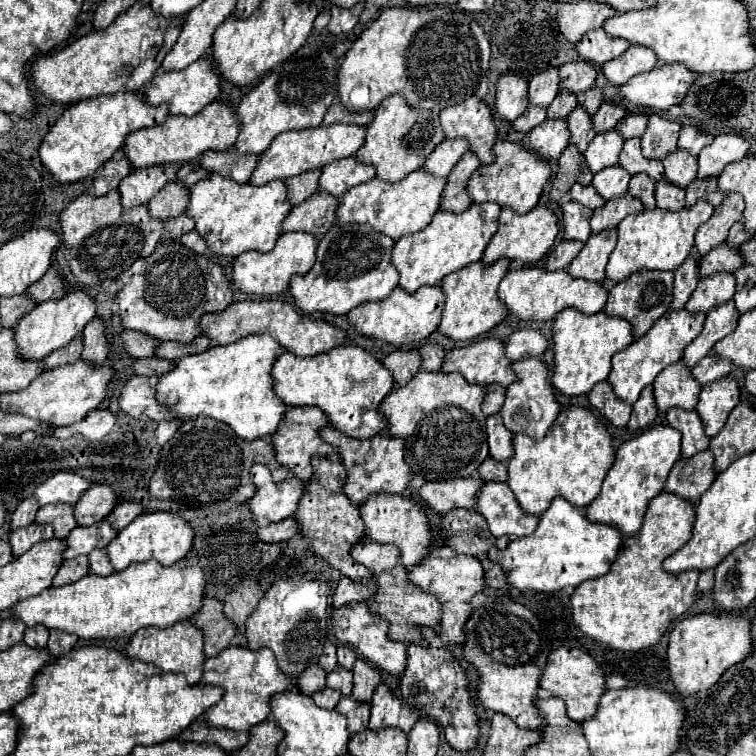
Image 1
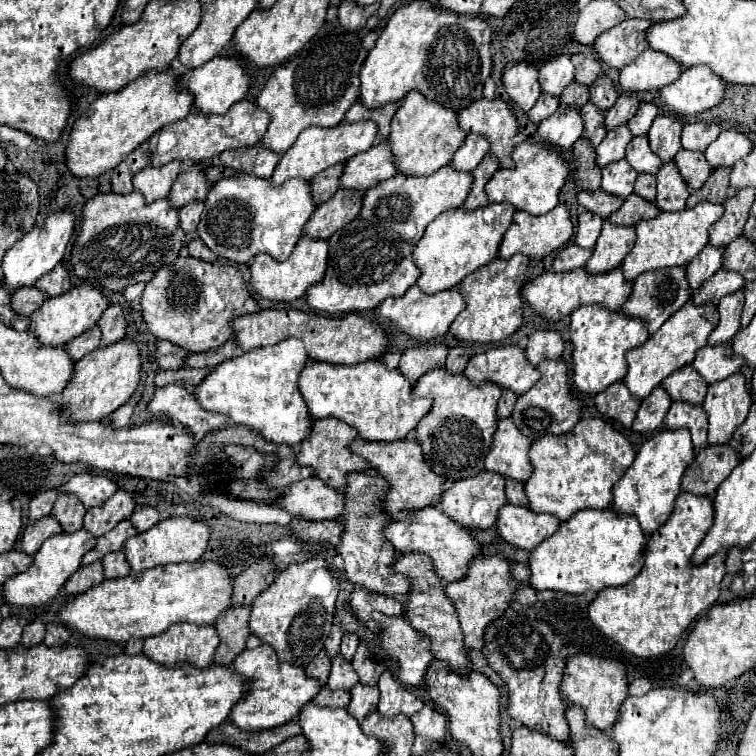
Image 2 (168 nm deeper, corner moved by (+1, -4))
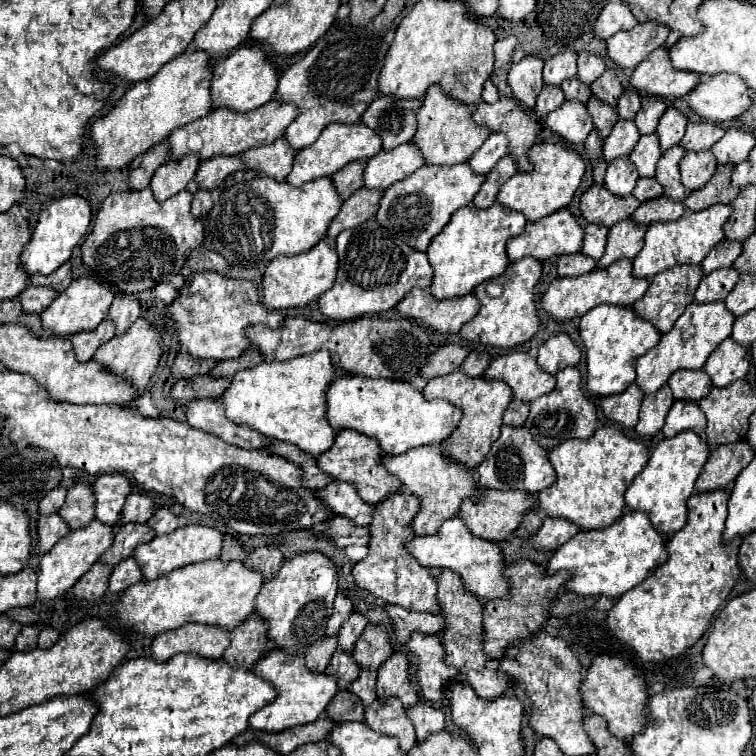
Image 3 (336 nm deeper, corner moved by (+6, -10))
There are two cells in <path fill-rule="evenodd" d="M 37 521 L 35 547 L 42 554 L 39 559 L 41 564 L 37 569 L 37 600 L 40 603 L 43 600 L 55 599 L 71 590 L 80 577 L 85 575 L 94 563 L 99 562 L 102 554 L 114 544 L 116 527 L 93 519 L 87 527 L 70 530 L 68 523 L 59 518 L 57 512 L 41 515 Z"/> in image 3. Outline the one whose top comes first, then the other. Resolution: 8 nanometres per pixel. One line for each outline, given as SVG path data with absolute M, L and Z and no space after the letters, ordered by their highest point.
M57 512L52 515L41 515L37 521L38 533L35 538L35 547L43 555L69 533L70 526L62 518L59 518Z
M93 519L87 527L70 530L48 553L43 554L39 559L41 564L37 569L38 603L55 599L71 590L80 577L85 575L94 563L99 562L102 554L114 544L115 532L115 526Z

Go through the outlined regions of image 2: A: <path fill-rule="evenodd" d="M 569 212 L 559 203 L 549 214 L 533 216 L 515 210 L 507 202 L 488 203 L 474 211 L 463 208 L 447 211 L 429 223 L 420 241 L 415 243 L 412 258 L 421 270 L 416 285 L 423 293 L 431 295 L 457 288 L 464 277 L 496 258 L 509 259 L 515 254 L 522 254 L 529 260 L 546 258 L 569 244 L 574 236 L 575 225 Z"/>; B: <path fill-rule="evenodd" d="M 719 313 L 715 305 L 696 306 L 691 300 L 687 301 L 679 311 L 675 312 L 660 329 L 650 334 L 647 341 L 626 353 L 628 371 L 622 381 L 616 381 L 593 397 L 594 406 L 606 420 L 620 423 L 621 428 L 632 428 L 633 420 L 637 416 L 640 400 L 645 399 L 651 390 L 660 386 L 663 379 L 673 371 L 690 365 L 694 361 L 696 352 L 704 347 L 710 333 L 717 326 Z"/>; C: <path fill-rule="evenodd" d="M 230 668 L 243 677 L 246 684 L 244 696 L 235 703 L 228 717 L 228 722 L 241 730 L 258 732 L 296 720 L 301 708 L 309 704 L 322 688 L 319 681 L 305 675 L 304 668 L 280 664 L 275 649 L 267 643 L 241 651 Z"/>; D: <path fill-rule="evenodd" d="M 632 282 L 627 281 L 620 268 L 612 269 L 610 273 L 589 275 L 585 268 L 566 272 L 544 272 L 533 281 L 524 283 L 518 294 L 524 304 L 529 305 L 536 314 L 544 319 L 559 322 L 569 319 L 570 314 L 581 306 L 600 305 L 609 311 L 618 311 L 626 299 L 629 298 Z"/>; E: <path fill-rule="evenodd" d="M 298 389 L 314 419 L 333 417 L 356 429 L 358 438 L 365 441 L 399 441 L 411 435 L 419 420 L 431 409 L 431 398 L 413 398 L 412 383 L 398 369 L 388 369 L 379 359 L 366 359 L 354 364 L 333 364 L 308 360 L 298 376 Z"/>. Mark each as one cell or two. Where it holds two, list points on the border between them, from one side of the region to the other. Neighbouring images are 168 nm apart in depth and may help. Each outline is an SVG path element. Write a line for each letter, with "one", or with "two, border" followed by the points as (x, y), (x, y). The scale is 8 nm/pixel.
A: two, border (515, 210), (512, 214), (511, 223), (504, 232), (497, 248), (498, 257)
B: two, border (622, 380), (626, 389), (639, 400)
C: one
D: one
E: one

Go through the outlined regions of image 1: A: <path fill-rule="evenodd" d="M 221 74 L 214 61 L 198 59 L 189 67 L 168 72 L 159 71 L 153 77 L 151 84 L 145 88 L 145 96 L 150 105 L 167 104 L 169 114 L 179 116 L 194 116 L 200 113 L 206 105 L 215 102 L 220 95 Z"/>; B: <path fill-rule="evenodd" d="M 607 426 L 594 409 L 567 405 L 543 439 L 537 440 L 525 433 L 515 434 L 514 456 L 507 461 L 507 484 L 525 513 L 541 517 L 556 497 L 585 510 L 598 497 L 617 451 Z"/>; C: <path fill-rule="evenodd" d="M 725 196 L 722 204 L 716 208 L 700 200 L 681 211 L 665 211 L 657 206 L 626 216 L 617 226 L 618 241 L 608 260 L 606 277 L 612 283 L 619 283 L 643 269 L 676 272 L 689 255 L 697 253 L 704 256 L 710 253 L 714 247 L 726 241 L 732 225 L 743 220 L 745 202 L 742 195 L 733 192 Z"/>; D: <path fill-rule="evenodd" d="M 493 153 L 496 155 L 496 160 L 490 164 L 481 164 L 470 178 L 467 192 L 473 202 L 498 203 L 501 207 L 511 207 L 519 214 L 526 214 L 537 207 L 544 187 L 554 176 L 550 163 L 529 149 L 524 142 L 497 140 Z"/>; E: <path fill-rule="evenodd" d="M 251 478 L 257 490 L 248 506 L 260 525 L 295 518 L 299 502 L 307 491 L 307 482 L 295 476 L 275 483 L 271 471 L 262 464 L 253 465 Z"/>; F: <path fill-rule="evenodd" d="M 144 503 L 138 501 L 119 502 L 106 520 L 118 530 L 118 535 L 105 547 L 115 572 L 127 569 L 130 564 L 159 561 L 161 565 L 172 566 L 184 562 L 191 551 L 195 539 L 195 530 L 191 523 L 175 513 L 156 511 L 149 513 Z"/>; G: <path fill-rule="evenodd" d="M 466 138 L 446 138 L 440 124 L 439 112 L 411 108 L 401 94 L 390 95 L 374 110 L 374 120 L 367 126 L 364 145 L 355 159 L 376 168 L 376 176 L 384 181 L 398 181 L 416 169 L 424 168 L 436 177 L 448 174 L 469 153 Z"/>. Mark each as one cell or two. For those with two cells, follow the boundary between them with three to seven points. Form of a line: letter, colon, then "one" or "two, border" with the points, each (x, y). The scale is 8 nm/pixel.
A: one
B: one
C: two, border (714, 208), (711, 215), (697, 229), (694, 235), (694, 252)
D: one
E: one
F: two, border (147, 510), (132, 520), (118, 531)
G: two, border (447, 138), (425, 159), (423, 167)

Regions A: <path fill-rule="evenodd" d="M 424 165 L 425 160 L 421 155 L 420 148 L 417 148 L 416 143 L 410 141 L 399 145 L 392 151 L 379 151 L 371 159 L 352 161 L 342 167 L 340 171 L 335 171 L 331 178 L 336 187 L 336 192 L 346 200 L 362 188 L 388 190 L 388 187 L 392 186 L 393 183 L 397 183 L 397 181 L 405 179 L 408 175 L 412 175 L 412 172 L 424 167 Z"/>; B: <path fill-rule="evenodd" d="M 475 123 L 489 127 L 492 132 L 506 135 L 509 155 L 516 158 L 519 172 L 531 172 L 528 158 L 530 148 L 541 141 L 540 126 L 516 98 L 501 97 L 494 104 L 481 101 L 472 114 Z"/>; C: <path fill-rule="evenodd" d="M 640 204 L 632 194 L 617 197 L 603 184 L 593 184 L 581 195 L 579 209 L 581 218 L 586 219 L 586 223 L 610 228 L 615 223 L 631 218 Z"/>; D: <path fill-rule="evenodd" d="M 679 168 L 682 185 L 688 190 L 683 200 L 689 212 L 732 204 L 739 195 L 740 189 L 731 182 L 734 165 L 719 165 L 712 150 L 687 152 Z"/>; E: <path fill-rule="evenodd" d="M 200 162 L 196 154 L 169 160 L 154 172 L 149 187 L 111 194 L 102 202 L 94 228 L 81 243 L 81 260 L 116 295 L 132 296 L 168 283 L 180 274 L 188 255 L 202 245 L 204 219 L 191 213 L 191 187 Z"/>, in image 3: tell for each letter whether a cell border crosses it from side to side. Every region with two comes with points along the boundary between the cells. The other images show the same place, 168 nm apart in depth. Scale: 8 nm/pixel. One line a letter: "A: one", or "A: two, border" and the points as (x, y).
A: two, border (367, 159), (362, 176), (364, 187)
B: one
C: one
D: two, border (719, 165), (705, 184), (688, 193)
E: two, border (149, 185), (153, 196), (159, 201), (163, 201), (182, 189), (190, 189)

